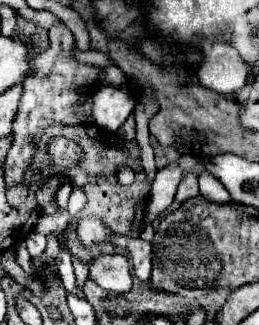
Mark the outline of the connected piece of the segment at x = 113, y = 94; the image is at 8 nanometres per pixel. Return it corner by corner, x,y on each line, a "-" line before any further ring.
100,87
94,97
94,121
102,129
120,129
132,113
132,95
118,87

